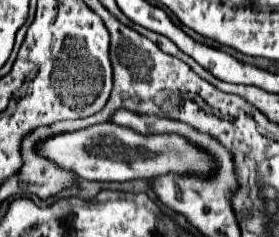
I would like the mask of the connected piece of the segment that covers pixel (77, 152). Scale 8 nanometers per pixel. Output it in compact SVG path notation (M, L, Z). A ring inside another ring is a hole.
M97 124L93 128L59 134L47 140L41 148L45 156L55 160L61 168L75 170L79 178L99 180L99 182L125 182L135 178L155 178L165 172L193 172L205 176L213 164L209 164L209 156L201 156L189 140L183 136L143 136L135 130L121 128L117 124Z

